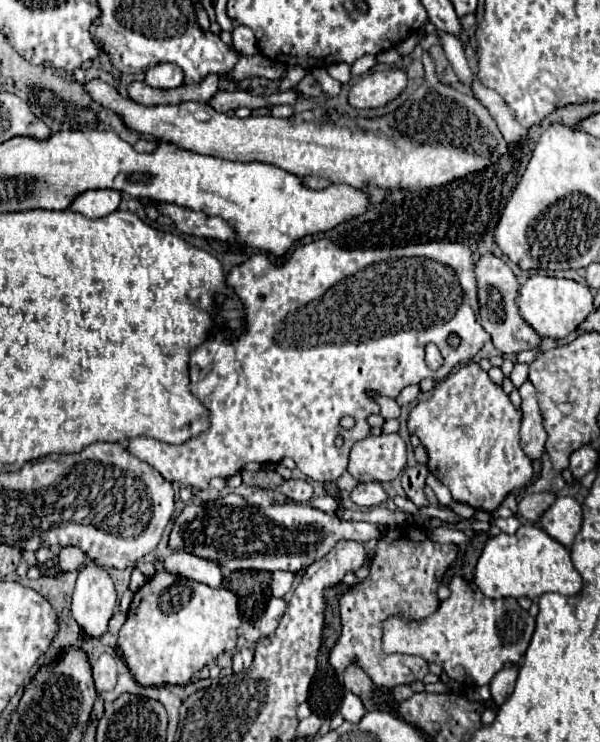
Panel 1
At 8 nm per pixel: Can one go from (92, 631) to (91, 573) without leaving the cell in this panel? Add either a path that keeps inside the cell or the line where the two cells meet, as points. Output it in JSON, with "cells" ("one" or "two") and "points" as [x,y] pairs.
{"cells":"one","points":[[86,618],[81,600]]}

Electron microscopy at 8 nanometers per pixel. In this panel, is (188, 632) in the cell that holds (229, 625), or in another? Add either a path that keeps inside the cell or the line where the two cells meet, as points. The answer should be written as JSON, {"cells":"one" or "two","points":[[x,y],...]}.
{"cells":"one","points":[[209,623]]}

